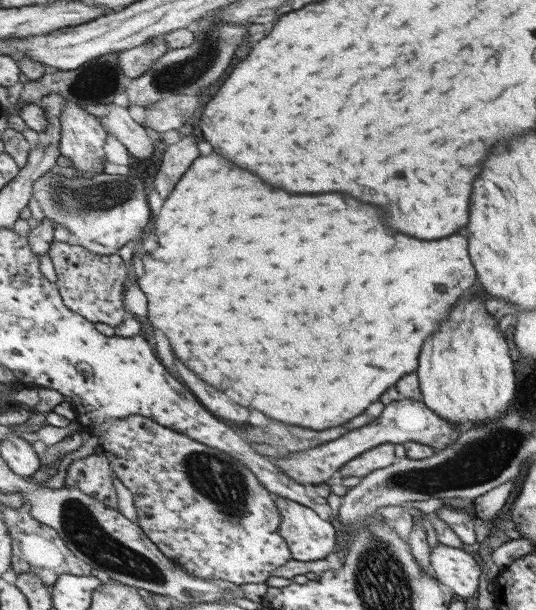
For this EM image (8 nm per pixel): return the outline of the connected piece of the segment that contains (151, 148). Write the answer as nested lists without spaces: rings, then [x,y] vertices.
[[[114,103],[107,104],[111,106],[112,111],[99,119],[111,137],[123,141],[125,147],[131,151],[131,155],[140,161],[155,155],[156,143],[152,143],[153,139],[149,137],[147,127],[133,119],[129,108]]]

